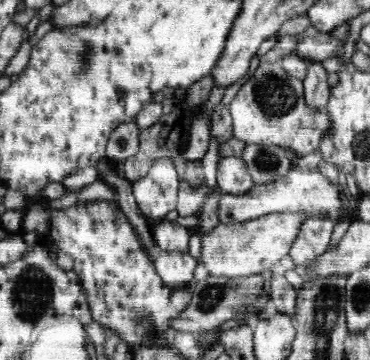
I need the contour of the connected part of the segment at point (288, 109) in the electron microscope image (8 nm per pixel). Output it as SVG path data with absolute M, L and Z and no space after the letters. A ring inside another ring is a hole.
M262 62L258 69L254 71L254 75L241 86L234 99L230 102L229 110L231 131L236 139L245 141L246 144L283 147L290 150L292 154L297 152L297 155L301 155L301 157L310 155L310 153L316 151L316 149L320 147L323 133L327 132L329 128L326 109L322 110L318 115L309 113L306 109L306 102L304 99L303 81L288 75L279 62Z

